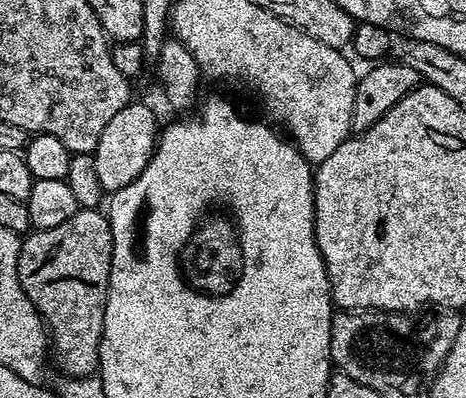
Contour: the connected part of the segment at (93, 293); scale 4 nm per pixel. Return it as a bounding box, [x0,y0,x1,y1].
[18,208,112,378]

